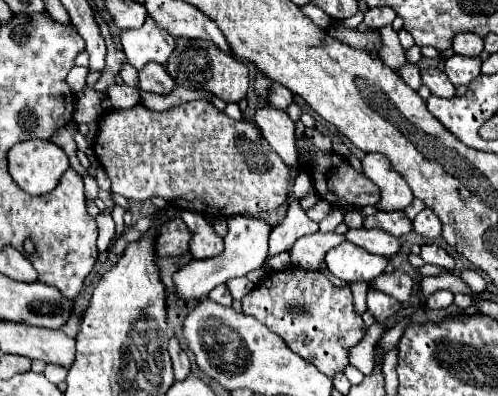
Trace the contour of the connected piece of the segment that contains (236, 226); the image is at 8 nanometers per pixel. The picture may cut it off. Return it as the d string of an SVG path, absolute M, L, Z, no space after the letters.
M231 217L229 221L229 233L225 235L225 251L217 257L211 259L201 259L201 261L191 261L177 273L173 273L173 283L175 283L175 295L183 301L199 301L207 297L207 293L221 285L227 283L229 279L235 277L245 277L249 271L255 271L263 267L267 259L267 239L271 233L271 225L267 225L263 219L255 217Z

